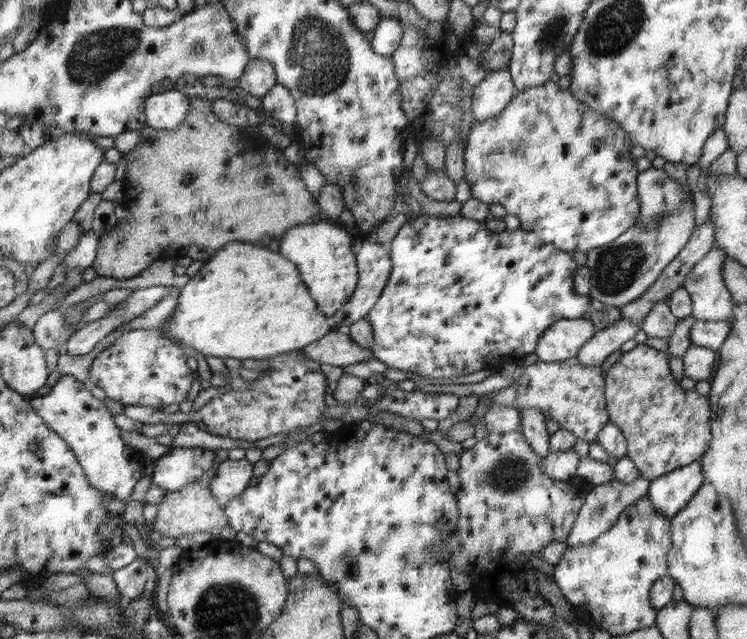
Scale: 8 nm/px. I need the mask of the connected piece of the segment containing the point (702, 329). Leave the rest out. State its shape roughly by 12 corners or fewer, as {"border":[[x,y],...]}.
{"border":[[731,319],[696,320],[694,346],[717,351],[731,334]]}

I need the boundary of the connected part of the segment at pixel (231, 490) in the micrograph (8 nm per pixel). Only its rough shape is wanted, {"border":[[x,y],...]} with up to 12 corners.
{"border":[[218,464],[209,488],[221,507],[247,490],[254,464]]}

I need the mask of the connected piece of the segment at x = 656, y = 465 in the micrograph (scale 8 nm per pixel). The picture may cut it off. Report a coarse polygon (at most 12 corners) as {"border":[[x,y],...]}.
{"border":[[646,343],[606,371],[610,419],[651,481],[701,462],[711,403]]}

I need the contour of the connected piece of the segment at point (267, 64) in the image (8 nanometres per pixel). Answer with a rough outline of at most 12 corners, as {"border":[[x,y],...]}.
{"border":[[253,58],[239,86],[258,98],[278,83],[272,61]]}

